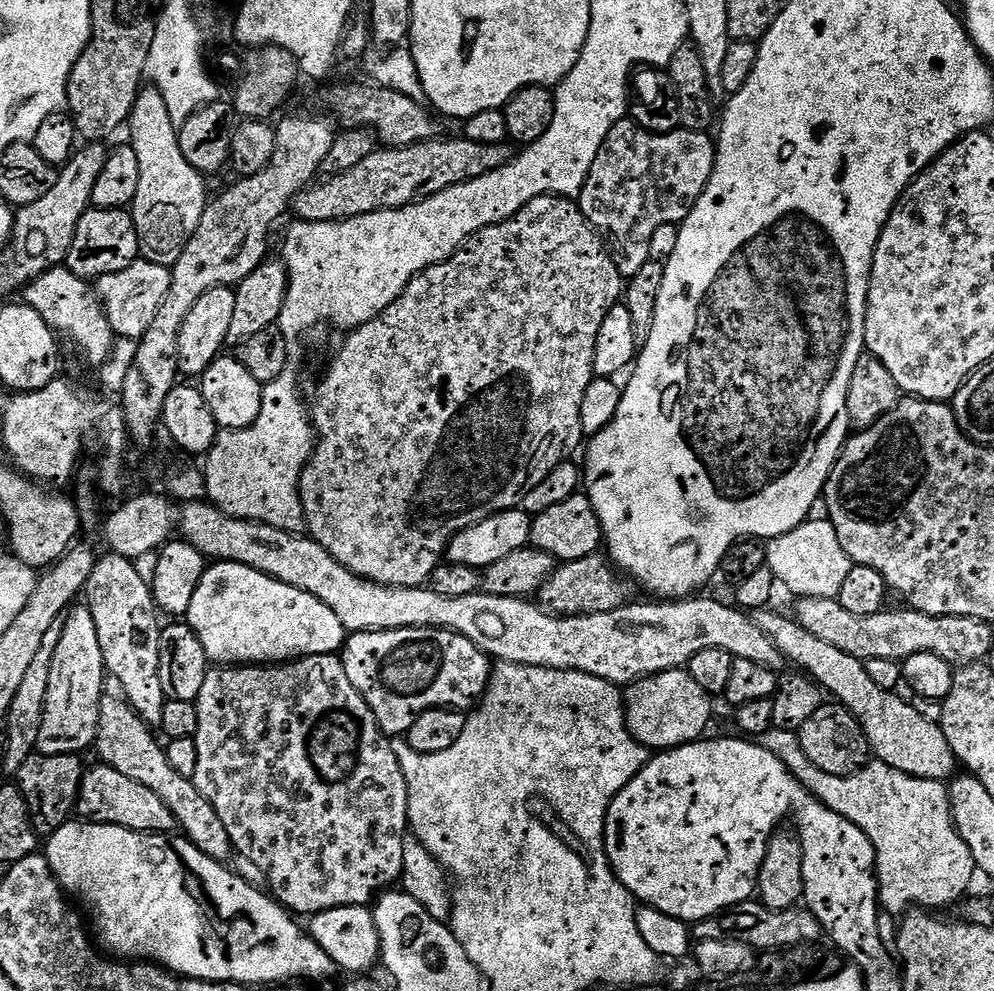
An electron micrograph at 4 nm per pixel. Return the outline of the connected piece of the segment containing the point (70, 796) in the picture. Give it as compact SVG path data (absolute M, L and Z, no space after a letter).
M36 750L15 769L15 783L28 804L28 813L32 815L32 824L41 837L47 838L59 828L69 823L68 816L78 804L80 779L85 774L85 765L80 765L79 755L66 752L46 754Z

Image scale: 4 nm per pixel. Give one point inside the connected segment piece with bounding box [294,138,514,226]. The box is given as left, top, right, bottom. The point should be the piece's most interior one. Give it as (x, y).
(391, 180)

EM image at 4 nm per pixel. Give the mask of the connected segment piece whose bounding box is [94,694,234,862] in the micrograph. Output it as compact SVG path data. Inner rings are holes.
M106 694L100 700L100 717L98 718L98 730L96 731L94 745L95 751L100 751L99 759L114 770L118 770L118 774L126 774L126 778L134 778L134 782L142 782L142 786L150 786L150 790L154 790L154 794L158 794L158 798L162 798L162 802L166 802L166 806L170 806L179 831L187 836L194 846L198 846L198 850L202 850L215 860L227 861L229 859L227 856L233 855L234 849L230 834L226 830L226 826L222 826L222 818L218 818L216 813L217 805L208 801L197 790L195 783L191 779L182 777L177 770L174 770L173 766L170 766L170 760L165 752L165 745L163 743L160 745L156 741L156 736L152 733L155 731L144 723L143 718L128 705L127 700L119 695L116 696Z

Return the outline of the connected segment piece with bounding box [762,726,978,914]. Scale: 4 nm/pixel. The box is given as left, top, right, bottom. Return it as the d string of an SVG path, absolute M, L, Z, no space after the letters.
M775 726L769 728L763 733L762 743L766 750L774 753L788 767L796 780L803 784L812 795L818 797L830 810L854 822L854 826L858 826L864 831L866 838L870 838L876 855L878 900L883 911L885 908L888 912L904 914L909 911L910 906L927 906L932 910L940 910L936 908L942 907L943 904L954 903L955 905L965 895L963 892L967 890L972 875L977 875L978 869L970 854L970 846L962 842L956 824L952 821L948 790L941 781L923 780L879 762L869 763L867 767L851 776L828 774L812 764L810 758L803 753L797 733L791 728Z

